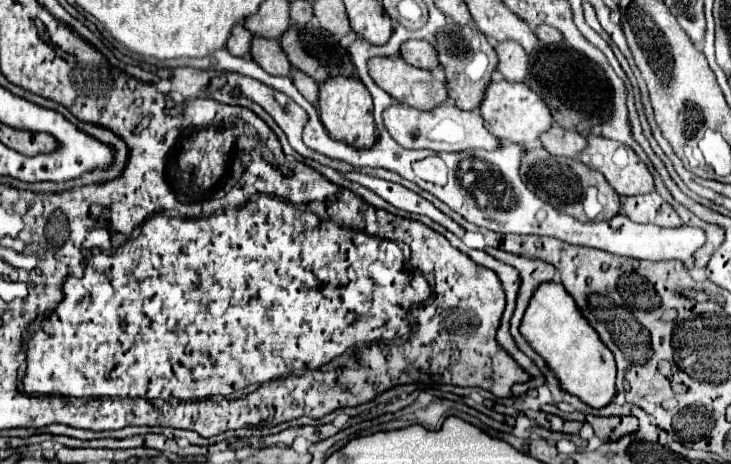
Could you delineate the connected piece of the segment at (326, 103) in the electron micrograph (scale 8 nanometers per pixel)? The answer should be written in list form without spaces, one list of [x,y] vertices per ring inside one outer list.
[[[330,79],[320,85],[320,119],[332,139],[352,147],[372,147],[376,143],[376,123],[372,115],[372,97],[360,79]]]

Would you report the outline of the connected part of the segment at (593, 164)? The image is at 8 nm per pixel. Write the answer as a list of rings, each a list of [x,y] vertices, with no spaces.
[[[588,135],[588,147],[580,153],[580,161],[582,161],[584,165],[588,165],[590,169],[600,171],[620,197],[646,195],[646,193],[650,193],[650,191],[656,189],[656,187],[654,187],[654,177],[652,177],[652,173],[648,171],[646,163],[640,161],[640,157],[638,157],[628,145],[624,145],[624,143],[608,141],[608,139],[604,139],[604,137]]]

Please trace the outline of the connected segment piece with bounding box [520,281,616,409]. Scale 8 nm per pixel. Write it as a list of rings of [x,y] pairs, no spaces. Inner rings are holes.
[[[548,281],[536,287],[524,311],[520,335],[548,363],[562,391],[576,395],[594,409],[600,409],[612,401],[612,397],[616,395],[614,353],[602,343],[602,339],[590,327],[590,323],[578,309],[576,301],[566,293],[562,283]]]

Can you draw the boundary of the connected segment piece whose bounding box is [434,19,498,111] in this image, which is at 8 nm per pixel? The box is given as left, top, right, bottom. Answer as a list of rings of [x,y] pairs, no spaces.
[[[448,19],[448,27],[446,27],[448,31],[444,31],[442,35],[438,35],[438,39],[436,39],[436,51],[438,51],[438,59],[440,59],[440,65],[442,65],[442,69],[446,71],[446,81],[448,81],[448,95],[452,97],[452,101],[456,103],[456,107],[460,107],[460,109],[466,109],[466,111],[474,111],[474,109],[478,109],[480,107],[480,103],[482,103],[482,97],[484,97],[484,93],[486,93],[486,87],[488,87],[488,83],[490,83],[490,77],[492,77],[492,73],[496,71],[496,65],[498,65],[498,57],[496,57],[496,51],[494,51],[494,47],[486,41],[486,37],[484,35],[480,35],[480,41],[482,41],[482,45],[480,45],[480,51],[482,53],[486,53],[486,57],[488,57],[488,67],[486,67],[486,73],[480,77],[480,79],[470,79],[470,75],[466,73],[466,65],[468,65],[468,59],[464,57],[464,53],[466,53],[466,49],[468,49],[468,45],[466,45],[466,39],[470,39],[470,31],[468,29],[464,29],[464,33],[462,33],[462,27],[458,27],[456,23],[450,23],[450,19]]]

